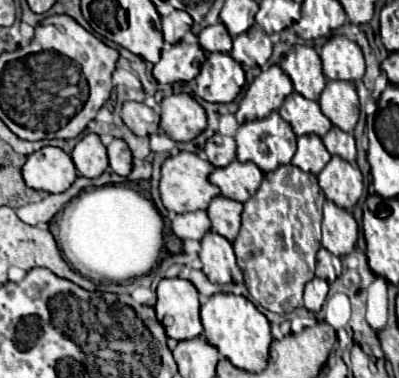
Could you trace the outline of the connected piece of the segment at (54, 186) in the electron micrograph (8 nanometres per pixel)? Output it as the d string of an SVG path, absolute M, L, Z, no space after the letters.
M42 147L28 155L22 175L28 187L48 193L64 193L78 177L70 155L58 147Z

